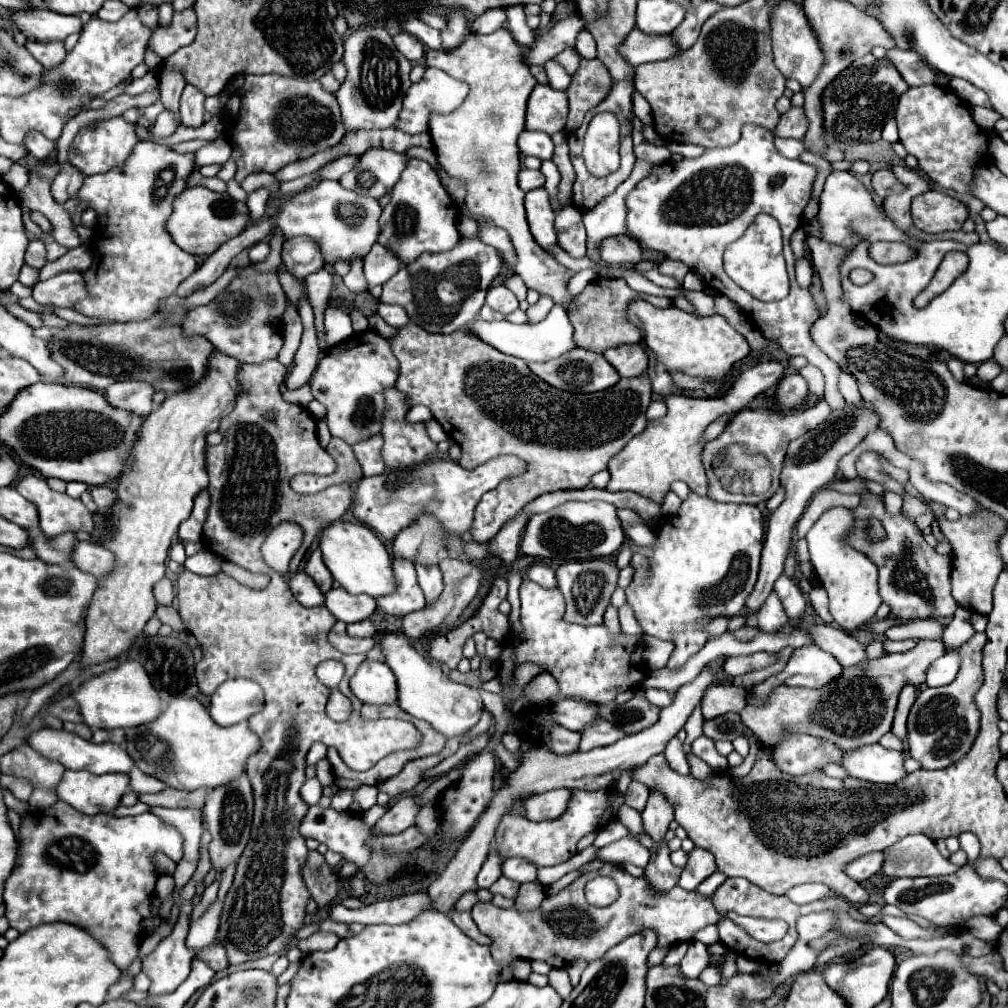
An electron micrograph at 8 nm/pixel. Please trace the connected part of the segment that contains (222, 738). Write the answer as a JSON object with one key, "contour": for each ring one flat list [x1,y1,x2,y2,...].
{"contour":[[174,697,168,701,168,707,158,715,158,719,126,729,126,745,124,747,126,747,128,755,134,759,136,767,142,769,144,773,158,777,168,787,192,791,192,789,198,789,202,785,208,789,214,789,218,785,230,783,230,779,236,779,236,775,242,773,248,755,258,751,260,743,258,743,258,737,250,731,248,723,238,723,232,727,220,727,212,721,212,717,208,715,208,709,200,701]]}

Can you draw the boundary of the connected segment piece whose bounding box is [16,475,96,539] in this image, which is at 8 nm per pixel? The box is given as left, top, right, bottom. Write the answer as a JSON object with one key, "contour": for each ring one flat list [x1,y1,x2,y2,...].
{"contour":[[26,475,16,483,20,495,38,507,40,529,44,535,54,539,66,531,94,531,94,515,84,507,80,499,74,499,66,493,52,491,44,477]]}

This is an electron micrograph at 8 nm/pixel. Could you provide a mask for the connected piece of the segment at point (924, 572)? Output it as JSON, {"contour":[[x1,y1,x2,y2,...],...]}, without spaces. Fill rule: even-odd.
{"contour":[[870,491,860,493,862,501,854,509,856,527,864,529,868,517,878,517,888,531,888,537,882,543,870,543,868,539,850,541,852,547,860,547,860,551,868,553,868,557,878,565,880,577,880,597,890,607,890,615,902,623,914,619,938,619,952,617,958,609,958,603,950,595,950,555,940,555,924,541,922,531,916,521,900,511,898,515,890,515,884,505,884,497,872,495]]}

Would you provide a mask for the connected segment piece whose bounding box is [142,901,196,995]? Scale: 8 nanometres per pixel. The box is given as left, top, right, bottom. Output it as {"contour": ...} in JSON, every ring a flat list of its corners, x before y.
{"contour":[[192,901,183,904,172,935,168,935,166,941,160,941,160,945,150,955,142,957,142,973,146,973,152,981,152,995,176,991,190,973,190,965,196,955,192,949,186,947,192,908]]}

